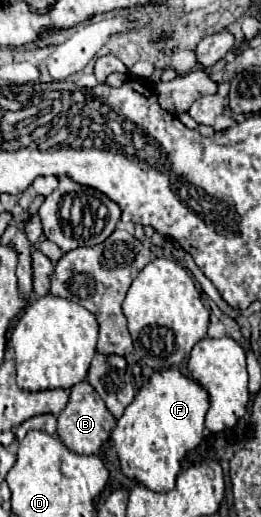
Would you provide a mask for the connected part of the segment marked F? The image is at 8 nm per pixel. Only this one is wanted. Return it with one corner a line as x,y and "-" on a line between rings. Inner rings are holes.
175,366
153,372
137,392
135,400
127,406
125,414
117,420
111,434
123,474
155,492
173,490
181,458
203,440
207,410
209,394
189,374

